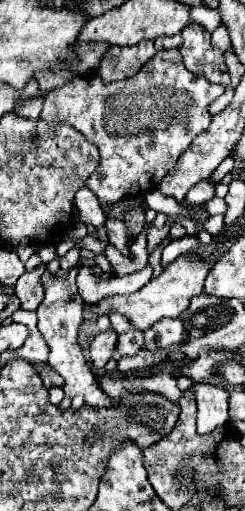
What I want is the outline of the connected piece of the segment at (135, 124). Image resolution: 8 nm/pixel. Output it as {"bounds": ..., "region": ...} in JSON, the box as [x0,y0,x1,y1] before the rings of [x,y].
{"bounds":[40,50,224,204],"region":[[[160,50],[132,78],[120,82],[106,84],[96,72],[74,76],[68,84],[46,92],[40,118],[48,124],[70,124],[98,148],[100,164],[86,180],[86,186],[98,196],[100,204],[116,204],[126,196],[142,196],[146,190],[158,188],[160,180],[174,168],[178,156],[210,126],[212,116],[208,114],[208,106],[220,94],[224,94],[224,84],[210,84],[206,78],[186,72],[178,50]]]}

